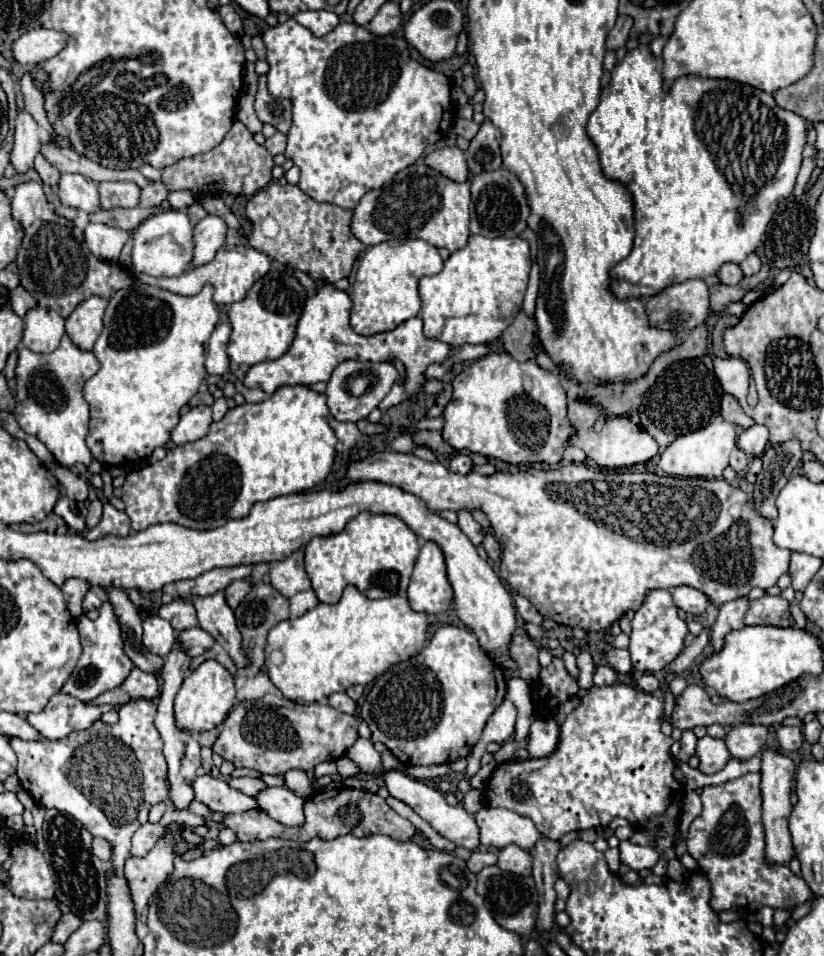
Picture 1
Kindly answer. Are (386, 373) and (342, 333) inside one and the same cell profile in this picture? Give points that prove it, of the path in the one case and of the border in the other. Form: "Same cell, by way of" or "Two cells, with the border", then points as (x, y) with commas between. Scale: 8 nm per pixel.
Two cells, with the border (327, 383), (330, 381), (330, 378), (332, 377), (332, 372), (342, 362), (345, 362), (346, 360), (357, 360), (360, 362), (373, 363), (392, 361)

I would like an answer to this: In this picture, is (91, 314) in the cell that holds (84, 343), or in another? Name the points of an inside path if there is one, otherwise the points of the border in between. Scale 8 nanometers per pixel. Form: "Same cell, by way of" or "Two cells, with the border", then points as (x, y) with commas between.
Same cell, by way of (89, 329)

